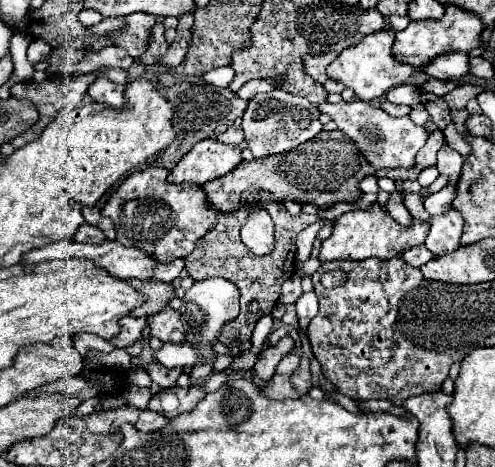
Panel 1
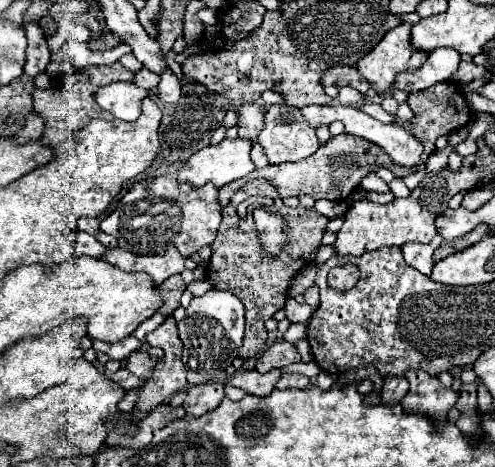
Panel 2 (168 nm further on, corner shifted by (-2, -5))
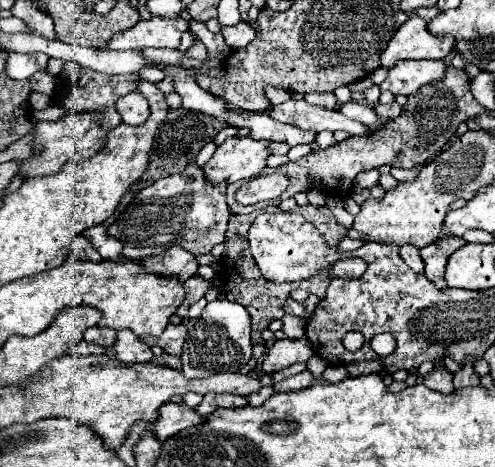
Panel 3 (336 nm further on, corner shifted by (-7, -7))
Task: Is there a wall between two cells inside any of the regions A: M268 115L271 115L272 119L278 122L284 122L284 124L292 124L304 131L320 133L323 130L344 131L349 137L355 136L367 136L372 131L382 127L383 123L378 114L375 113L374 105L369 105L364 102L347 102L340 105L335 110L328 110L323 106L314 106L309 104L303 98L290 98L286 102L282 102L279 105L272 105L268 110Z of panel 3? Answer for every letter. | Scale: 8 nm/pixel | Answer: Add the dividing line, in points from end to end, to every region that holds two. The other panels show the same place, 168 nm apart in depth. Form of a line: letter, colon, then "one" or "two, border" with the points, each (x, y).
A: two, border (337, 109), (351, 119), (361, 122), (371, 131)

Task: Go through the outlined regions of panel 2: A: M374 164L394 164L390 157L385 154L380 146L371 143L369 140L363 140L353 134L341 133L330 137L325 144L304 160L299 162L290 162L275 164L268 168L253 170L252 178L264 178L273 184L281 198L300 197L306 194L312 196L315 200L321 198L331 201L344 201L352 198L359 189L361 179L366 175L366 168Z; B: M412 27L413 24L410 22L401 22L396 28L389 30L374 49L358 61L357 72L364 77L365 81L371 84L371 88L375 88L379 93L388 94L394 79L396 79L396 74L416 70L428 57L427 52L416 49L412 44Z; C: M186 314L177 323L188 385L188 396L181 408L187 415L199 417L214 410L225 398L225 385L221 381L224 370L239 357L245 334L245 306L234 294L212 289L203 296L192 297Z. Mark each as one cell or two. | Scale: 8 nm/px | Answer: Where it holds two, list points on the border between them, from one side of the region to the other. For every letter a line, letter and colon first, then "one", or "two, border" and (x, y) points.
A: one
B: one
C: two, border (220, 383), (207, 382), (188, 386)

